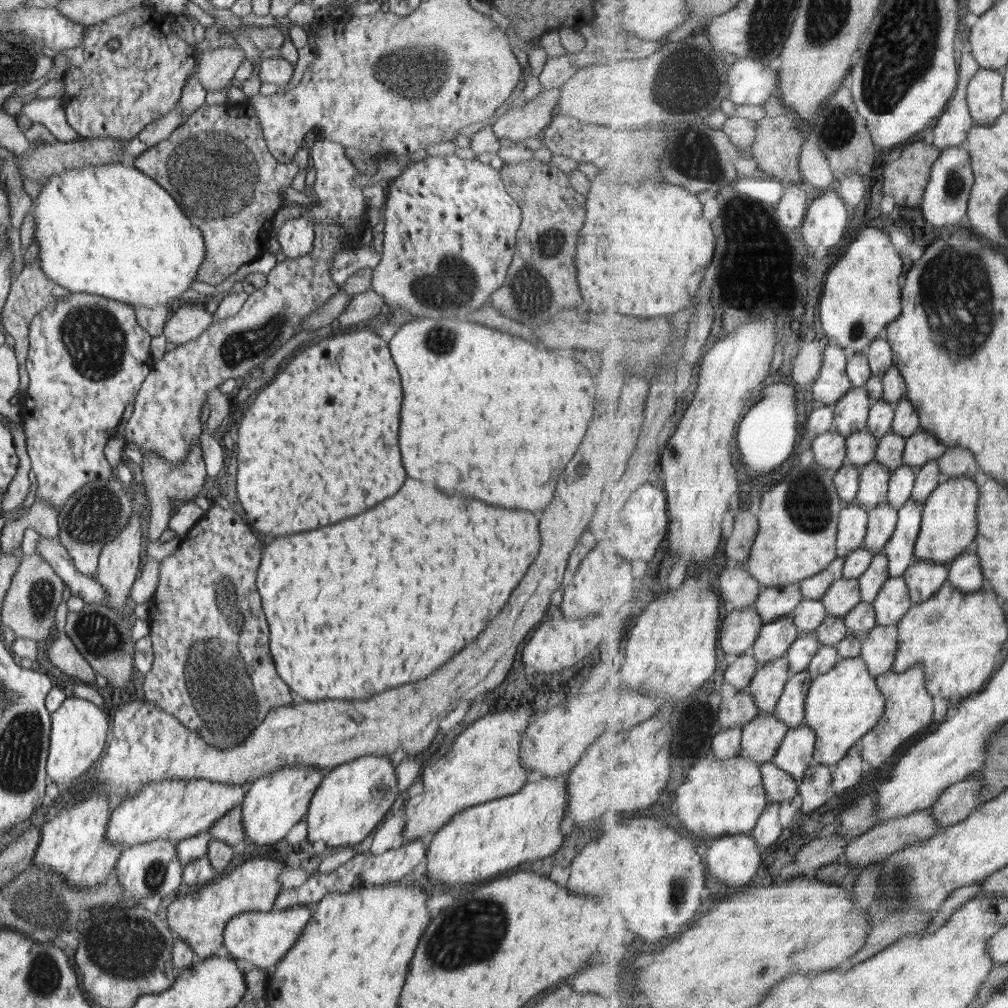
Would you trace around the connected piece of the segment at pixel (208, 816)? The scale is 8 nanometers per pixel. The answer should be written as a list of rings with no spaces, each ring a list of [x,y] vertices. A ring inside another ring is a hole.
[[[162,779],[144,783],[135,796],[128,796],[112,807],[106,839],[124,846],[156,839],[173,842],[208,832],[215,822],[241,804],[248,784],[228,785],[210,779]]]

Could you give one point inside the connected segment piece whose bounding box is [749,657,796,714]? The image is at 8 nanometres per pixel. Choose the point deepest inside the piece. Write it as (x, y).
(769, 686)

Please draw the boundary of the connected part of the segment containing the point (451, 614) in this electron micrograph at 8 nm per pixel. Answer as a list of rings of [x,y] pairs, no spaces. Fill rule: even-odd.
[[[406,478],[394,496],[354,518],[310,532],[278,536],[264,546],[255,581],[270,624],[270,652],[276,672],[306,701],[366,699],[376,692],[426,678],[472,642],[502,610],[510,592],[534,562],[538,548],[538,518],[532,512],[446,496],[412,478]],[[416,488],[422,490],[420,498]],[[418,510],[428,510],[426,522],[424,516],[416,514]],[[420,520],[422,526],[416,526]],[[476,524],[482,526],[484,534],[476,530]]]

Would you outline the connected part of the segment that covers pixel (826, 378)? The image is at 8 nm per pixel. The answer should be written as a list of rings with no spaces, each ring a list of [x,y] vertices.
[[[831,343],[825,350],[824,358],[822,375],[812,385],[817,404],[831,405],[844,399],[855,387],[848,373],[851,354],[846,347]]]

